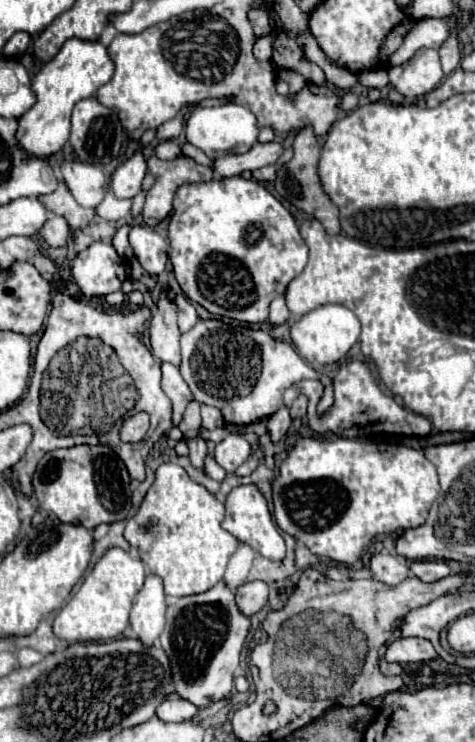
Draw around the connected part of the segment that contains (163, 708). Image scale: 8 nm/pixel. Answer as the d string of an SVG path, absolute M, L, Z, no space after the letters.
M164 699L158 709L156 715L162 721L184 721L184 719L192 719L198 713L198 709L194 705L190 705L188 701L182 699Z

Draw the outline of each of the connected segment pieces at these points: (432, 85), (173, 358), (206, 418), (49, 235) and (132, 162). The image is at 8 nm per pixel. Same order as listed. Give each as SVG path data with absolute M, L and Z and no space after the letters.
M418 49L410 61L398 67L390 67L388 75L390 85L404 97L426 95L436 89L444 77L438 51L434 49Z
M162 289L158 309L150 319L150 345L154 357L180 367L180 335L182 333L176 323L176 305L166 297L166 289Z
M202 405L202 427L204 429L216 429L224 425L222 413L212 405Z
M50 215L50 221L46 221L46 229L42 229L42 233L38 233L42 239L46 239L46 243L50 247L64 247L72 235L70 225L64 217L60 215Z
M136 153L112 173L110 187L116 197L132 199L136 193L140 193L140 183L144 175L146 175L146 161L142 153Z

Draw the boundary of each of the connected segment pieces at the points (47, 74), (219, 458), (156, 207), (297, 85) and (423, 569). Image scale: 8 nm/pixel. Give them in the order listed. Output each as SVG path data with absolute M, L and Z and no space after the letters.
M68 39L58 55L44 63L32 81L34 93L38 93L36 105L26 111L18 121L18 143L34 157L48 157L62 149L70 135L70 115L80 99L92 97L114 75L114 61L100 41Z
M230 433L224 441L220 441L214 451L216 463L226 473L234 473L248 457L250 457L250 443L244 437L234 433Z
M158 157L148 159L148 173L154 175L154 185L146 193L144 203L144 223L154 227L172 211L172 199L180 185L210 181L214 171L210 167L198 165L188 157L176 157L172 161L162 161Z
M280 69L280 79L290 85L290 93L296 93L306 85L306 79L298 71L292 71L292 69Z
M412 561L410 573L424 583L434 583L450 575L450 567L446 561Z

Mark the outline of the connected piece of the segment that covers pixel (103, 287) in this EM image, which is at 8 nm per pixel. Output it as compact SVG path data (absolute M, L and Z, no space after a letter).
M96 241L72 261L72 277L86 297L108 295L124 283L126 263L112 245Z

